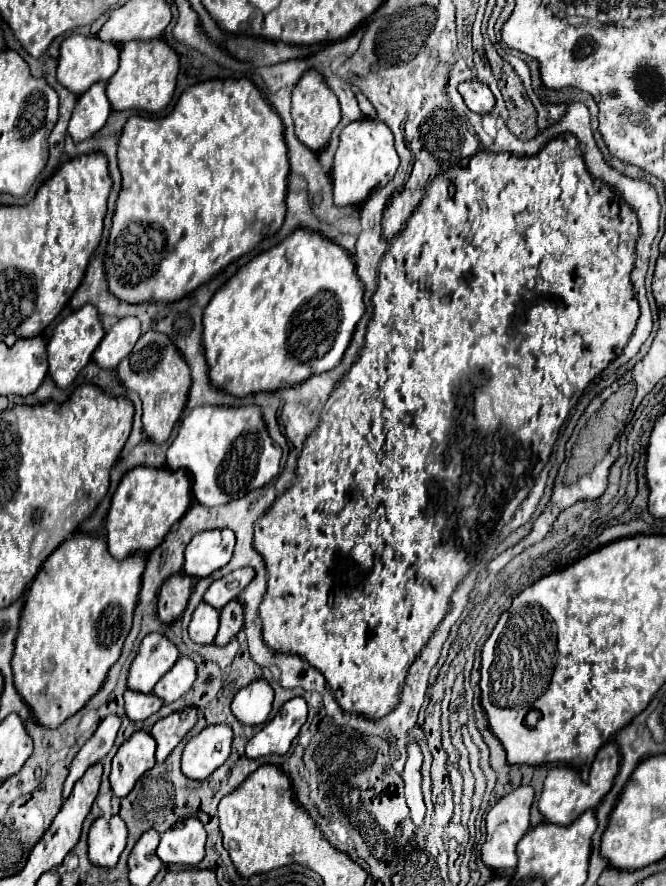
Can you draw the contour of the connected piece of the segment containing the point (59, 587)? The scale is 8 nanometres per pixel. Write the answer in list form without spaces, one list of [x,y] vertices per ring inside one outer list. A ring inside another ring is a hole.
[[[91,534],[71,536],[45,560],[29,586],[21,612],[19,634],[15,640],[15,652],[11,658],[15,688],[39,724],[47,728],[61,726],[67,718],[77,714],[101,688],[109,668],[117,662],[123,642],[131,630],[131,618],[137,604],[137,594],[141,590],[143,570],[143,554],[137,552],[125,560],[115,560],[109,556],[105,540]]]

